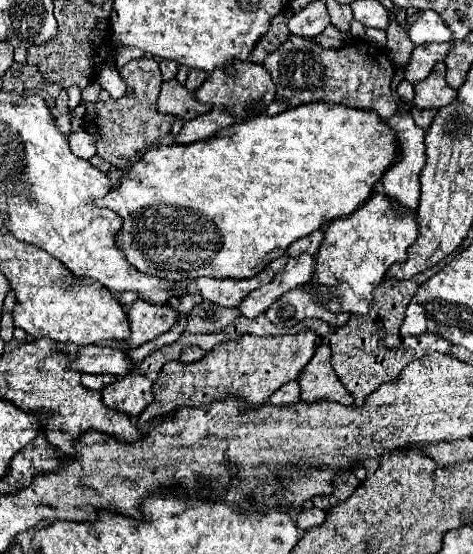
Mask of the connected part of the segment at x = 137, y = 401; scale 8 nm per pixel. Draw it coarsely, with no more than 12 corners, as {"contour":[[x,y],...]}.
{"contour":[[131,372],[101,390],[103,404],[139,416],[153,402],[149,378]]}

